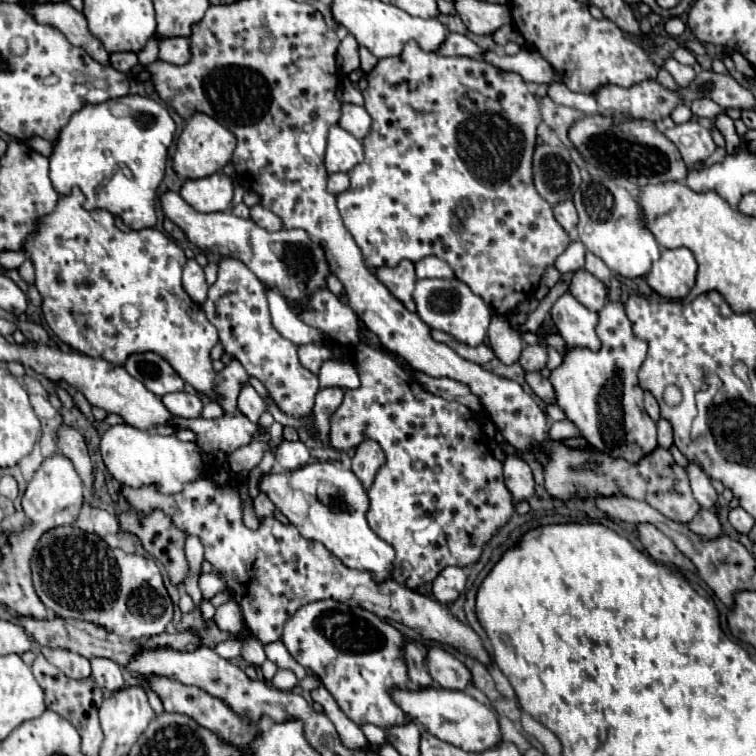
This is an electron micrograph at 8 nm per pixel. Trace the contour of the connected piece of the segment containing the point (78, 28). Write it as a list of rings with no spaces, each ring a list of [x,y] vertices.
[[[63,2],[63,6],[25,6],[25,8],[31,10],[31,14],[35,14],[37,22],[47,22],[59,28],[73,46],[83,48],[93,60],[107,66],[111,64],[109,52],[105,50],[103,42],[89,32],[85,16],[77,12],[69,2]]]

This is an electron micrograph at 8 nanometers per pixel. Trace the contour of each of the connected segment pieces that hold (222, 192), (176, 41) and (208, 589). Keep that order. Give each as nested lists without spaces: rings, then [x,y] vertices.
[[[223,172],[199,180],[187,180],[181,188],[181,198],[199,212],[221,212],[231,206],[235,182]]]
[[[165,38],[159,42],[159,60],[169,64],[187,64],[191,60],[189,38]]]
[[[211,572],[211,574],[201,574],[199,576],[199,588],[201,588],[203,600],[211,600],[215,594],[223,592],[227,588],[227,584],[219,574]]]

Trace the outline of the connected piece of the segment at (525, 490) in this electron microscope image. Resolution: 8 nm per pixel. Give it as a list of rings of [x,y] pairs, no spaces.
[[[507,456],[507,460],[503,462],[503,474],[505,474],[505,486],[511,492],[515,504],[527,502],[535,494],[531,468],[519,456]]]

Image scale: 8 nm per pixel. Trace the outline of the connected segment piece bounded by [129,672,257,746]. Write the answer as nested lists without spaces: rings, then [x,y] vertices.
[[[129,672],[133,678],[139,678],[139,680],[147,680],[149,682],[149,688],[161,698],[163,702],[163,708],[167,712],[177,712],[177,714],[187,714],[189,718],[193,718],[195,722],[199,722],[201,726],[209,728],[209,730],[215,730],[223,740],[231,742],[231,744],[237,744],[237,746],[247,746],[255,736],[257,736],[257,726],[255,724],[247,724],[243,722],[237,714],[233,714],[221,700],[209,696],[207,692],[195,688],[195,686],[183,686],[181,682],[175,682],[175,680],[169,680],[169,678],[163,678],[163,676],[157,676],[157,674],[139,674],[139,672]]]

